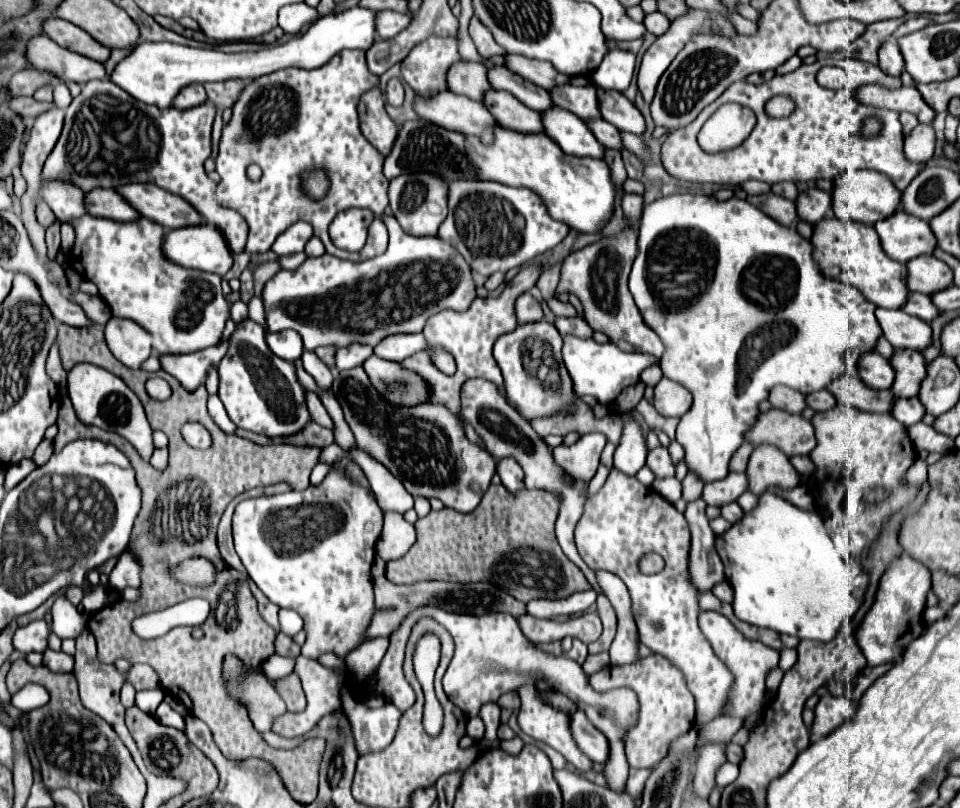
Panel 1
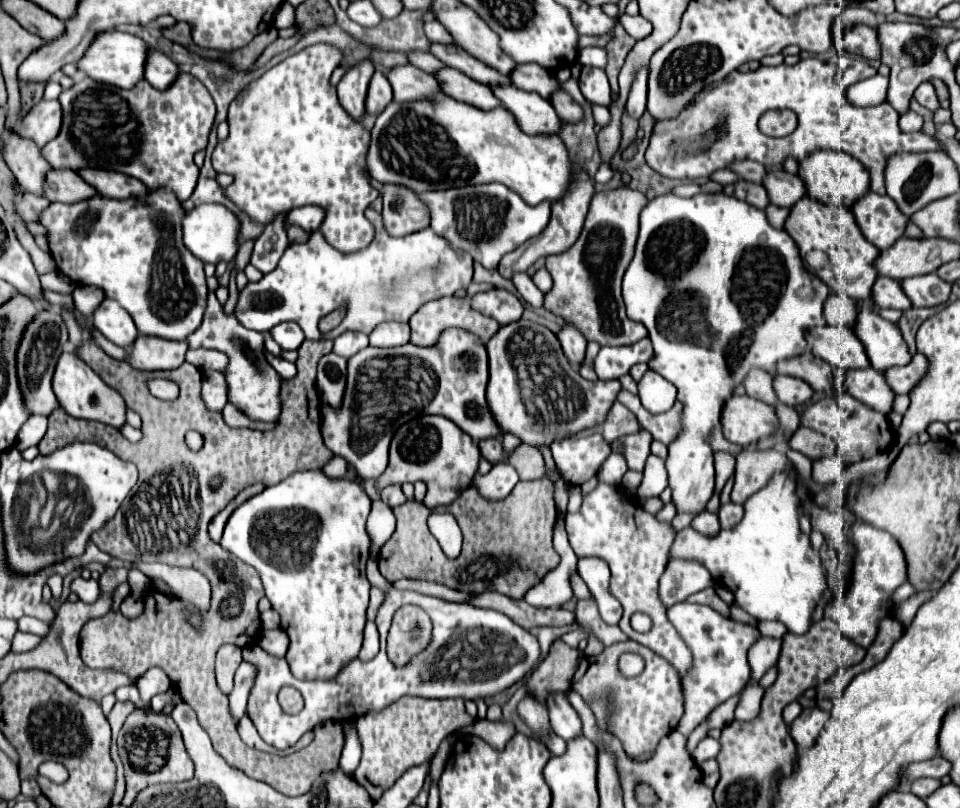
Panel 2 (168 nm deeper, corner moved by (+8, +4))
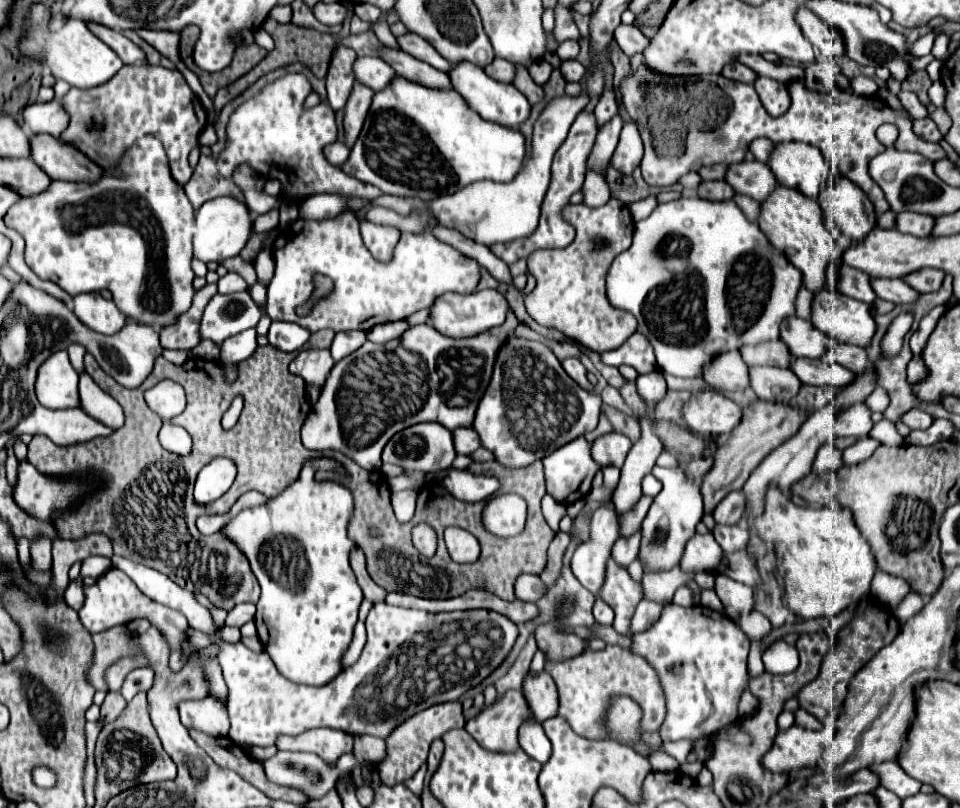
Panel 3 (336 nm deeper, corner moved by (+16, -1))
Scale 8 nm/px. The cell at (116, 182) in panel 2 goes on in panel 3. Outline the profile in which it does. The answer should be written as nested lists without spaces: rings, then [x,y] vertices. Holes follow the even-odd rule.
[[[50,135],[32,137],[32,159],[40,169],[44,169],[52,179],[72,181],[72,183],[96,183],[104,171],[78,153],[72,145],[66,145]]]

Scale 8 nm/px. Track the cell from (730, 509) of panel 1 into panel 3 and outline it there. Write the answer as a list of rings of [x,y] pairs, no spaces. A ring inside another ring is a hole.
[[[736,523],[736,525],[714,525],[712,533],[714,533],[718,545],[726,553],[742,549],[748,543],[748,529],[740,523]]]

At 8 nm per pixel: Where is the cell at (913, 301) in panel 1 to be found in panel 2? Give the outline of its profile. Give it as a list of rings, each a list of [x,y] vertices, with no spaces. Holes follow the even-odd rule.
[[[886,276],[876,278],[876,282],[872,286],[872,300],[878,308],[896,308],[896,310],[912,308],[910,300],[908,300],[908,296],[904,296],[900,284]]]

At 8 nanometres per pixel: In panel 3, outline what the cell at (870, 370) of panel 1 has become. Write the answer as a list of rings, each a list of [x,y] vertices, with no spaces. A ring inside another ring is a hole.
[[[800,317],[784,319],[780,323],[780,337],[794,357],[806,359],[824,359],[824,353],[828,353],[834,345],[826,333],[820,333],[820,329],[816,329],[810,321]]]

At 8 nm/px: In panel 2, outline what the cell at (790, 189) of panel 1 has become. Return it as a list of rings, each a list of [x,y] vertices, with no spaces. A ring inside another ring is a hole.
[[[734,160],[734,164],[728,166],[728,170],[732,170],[734,174],[738,174],[740,178],[748,180],[748,182],[758,182],[762,184],[762,178],[766,174],[766,168],[758,162],[750,162],[750,160]]]

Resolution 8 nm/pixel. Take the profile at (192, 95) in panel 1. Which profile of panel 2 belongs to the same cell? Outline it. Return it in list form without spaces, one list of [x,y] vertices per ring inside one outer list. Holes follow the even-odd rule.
[[[152,50],[146,52],[146,80],[154,88],[166,88],[180,70],[176,70],[176,64],[170,62],[162,52]]]

